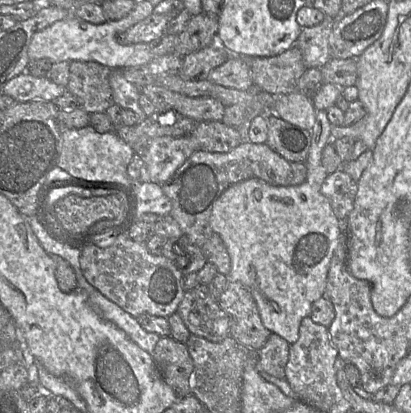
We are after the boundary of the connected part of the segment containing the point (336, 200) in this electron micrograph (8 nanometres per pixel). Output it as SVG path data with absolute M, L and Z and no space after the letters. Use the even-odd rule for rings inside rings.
M343 169L329 174L321 186L336 217L344 223L354 207L358 184Z

